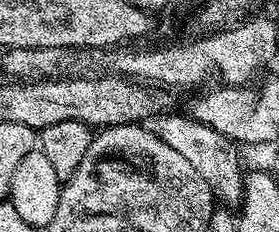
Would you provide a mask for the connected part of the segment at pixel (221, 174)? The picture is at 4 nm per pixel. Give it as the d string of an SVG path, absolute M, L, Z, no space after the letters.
M163 112L156 117L146 119L147 129L152 130L161 140L165 140L165 144L169 144L173 152L181 152L181 156L185 156L185 160L189 160L189 164L197 168L197 172L209 184L212 195L218 201L219 198L223 201L220 203L231 208L238 207L243 201L245 177L245 169L243 170L242 164L239 163L240 147L231 139L221 136L221 132L213 132L213 128L201 124L193 117L167 113Z

